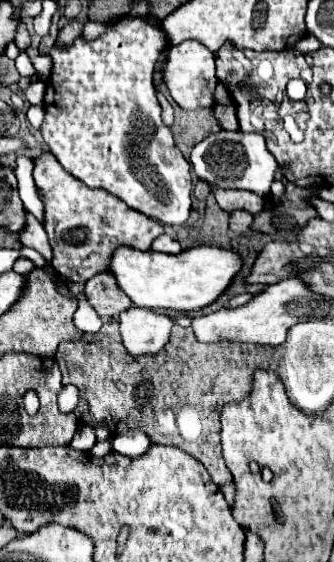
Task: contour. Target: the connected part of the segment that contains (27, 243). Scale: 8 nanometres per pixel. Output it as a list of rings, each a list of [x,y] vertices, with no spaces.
[[[25,211],[25,225],[19,231],[19,243],[23,247],[31,247],[39,251],[47,261],[51,261],[51,245],[47,241],[47,233],[43,225],[29,211]]]

